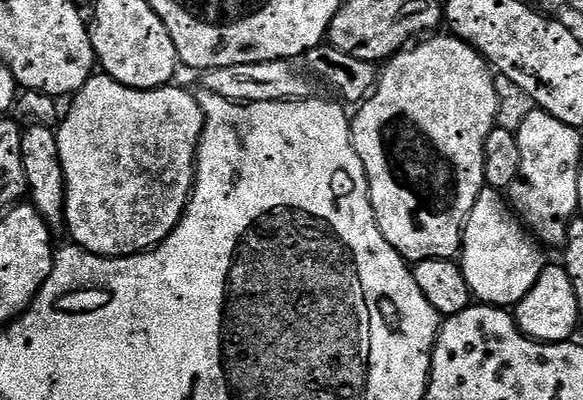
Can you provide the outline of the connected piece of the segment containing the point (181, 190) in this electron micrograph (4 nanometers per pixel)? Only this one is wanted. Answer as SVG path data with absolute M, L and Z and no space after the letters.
M96 73L86 81L82 90L76 92L71 100L72 108L59 120L56 136L64 170L64 223L72 234L71 242L81 247L83 251L88 251L91 255L103 255L105 259L122 259L126 255L138 255L142 251L153 250L176 228L178 221L184 216L184 211L188 208L188 198L192 195L192 187L196 183L196 154L204 132L204 114L200 108L199 98L176 86L139 91L114 81L109 75Z

